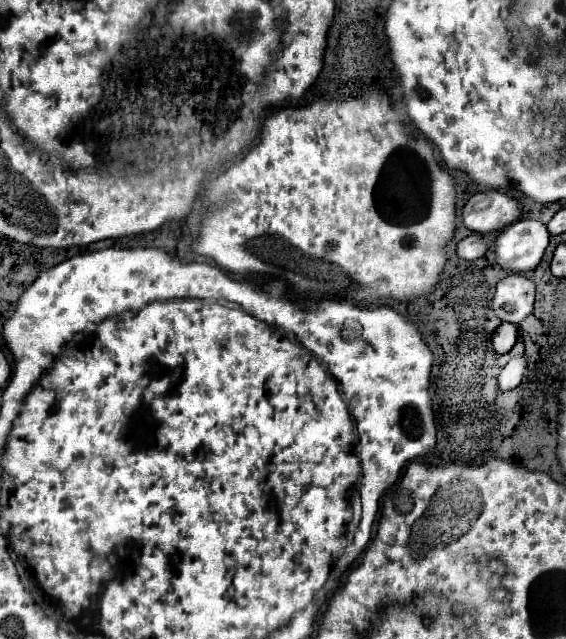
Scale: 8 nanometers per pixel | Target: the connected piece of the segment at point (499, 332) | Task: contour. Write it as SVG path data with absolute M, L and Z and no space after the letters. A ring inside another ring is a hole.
M502 322L502 324L496 328L494 336L492 336L494 350L496 350L498 354L508 352L508 350L516 344L516 336L518 336L518 326L514 326L514 324L510 324L510 322Z

